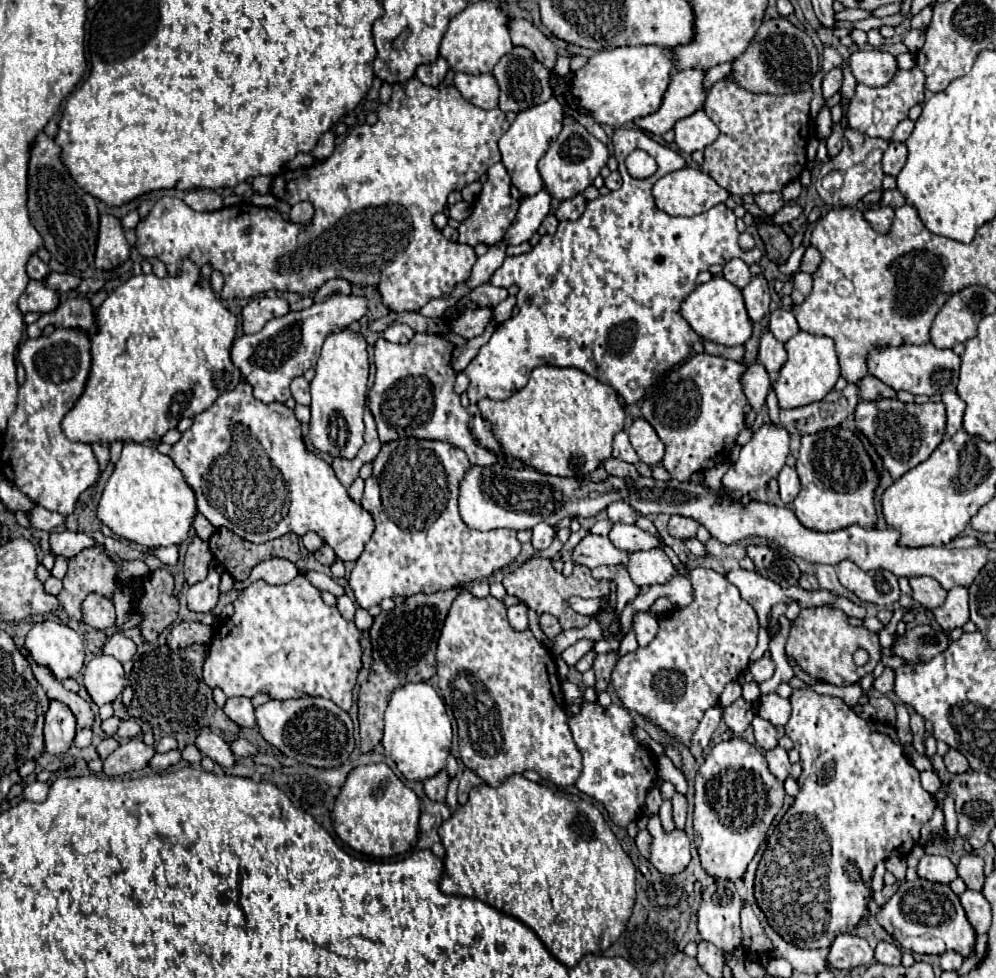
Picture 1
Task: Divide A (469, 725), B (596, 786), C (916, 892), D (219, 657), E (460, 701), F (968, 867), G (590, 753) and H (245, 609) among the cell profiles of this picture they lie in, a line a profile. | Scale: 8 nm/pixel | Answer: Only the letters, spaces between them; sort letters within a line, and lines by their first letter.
A E
B G
C
D H
F

